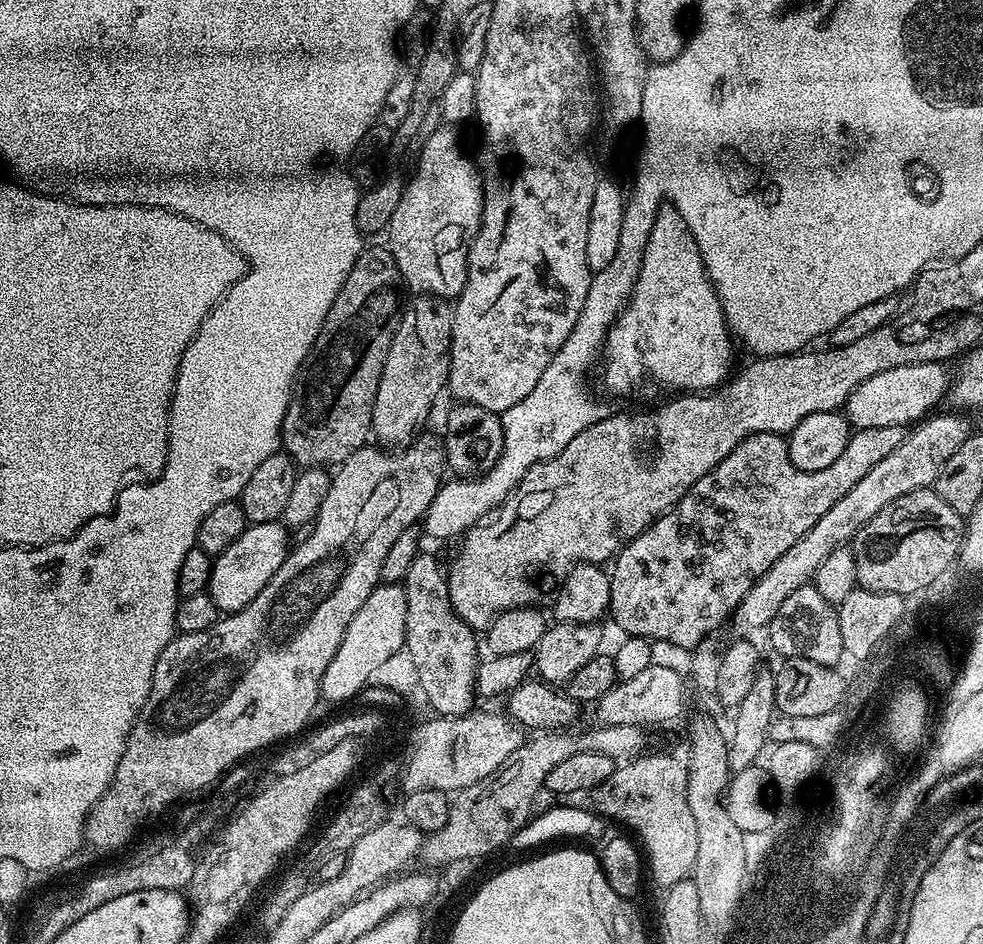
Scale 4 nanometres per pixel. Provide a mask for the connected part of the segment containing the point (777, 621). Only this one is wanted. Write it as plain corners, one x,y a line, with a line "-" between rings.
815,583
802,585
782,606
778,606
778,614
768,624
766,635
772,639
772,644
781,653
781,657
810,658
810,662
839,665
840,659
845,659
846,653
842,646
842,629
838,627
837,605
826,602
822,594
818,594

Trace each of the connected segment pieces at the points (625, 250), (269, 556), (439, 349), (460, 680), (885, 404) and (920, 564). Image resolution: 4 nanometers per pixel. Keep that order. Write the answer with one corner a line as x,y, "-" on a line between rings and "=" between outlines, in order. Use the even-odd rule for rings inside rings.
622,234
610,266
593,275
590,290
586,290
582,314
578,314
578,322
570,338
562,342
562,350
558,350
550,366
542,370
538,386
534,386
534,390
530,390
522,402
510,406
500,416
500,425
504,428
504,448
496,463
479,478
456,478
453,479
453,484
445,483
436,492
434,502
430,502
422,517
422,532
427,539
429,536
432,540
455,541
469,528
477,527
485,517
495,513
509,499
510,493
518,486
526,470
530,470
530,466
562,454
562,450
566,450
566,446
570,446
570,442
574,442
582,430
610,415
610,408
602,401
595,400
590,393
584,392
584,379
587,378
592,363
601,359
612,321
620,315
621,308
632,295
632,286
640,273
643,257
644,248
632,246
630,240
626,240
=
262,522
261,524
248,524
243,534
222,554
215,556
212,562
210,582
206,589
206,595
216,603
221,613
231,614
240,612
278,574
282,562
287,558
290,551
290,532
283,523
=
416,294
411,297
413,300
407,301
406,307
403,309
402,315
399,317
398,323
390,337
390,343
388,346
388,353
384,359
384,365
382,366
382,378
378,382
378,394
376,395
376,401
374,402
374,410
372,411
372,431
371,435
376,436
381,445
388,450
403,450
421,435
425,431
424,423
428,420
428,415
432,412
432,407
436,404
436,399
440,396
440,391
445,391
448,382
448,358
452,355
452,314
453,309
449,307
445,301
435,296
425,296
423,294
=
420,552
410,564
402,585
406,596
405,651
414,662
419,691
441,716
463,716
476,702
476,668
480,661
477,636
468,624
458,618
449,602
447,577
434,557
=
943,363
894,366
866,378
848,396
846,415
853,429
904,428
915,425
933,411
941,399
945,399
950,387
950,375
=
932,488
902,494
902,498
878,510
852,540
857,585
903,597
929,585
942,570
957,563
965,527
965,517
946,506

